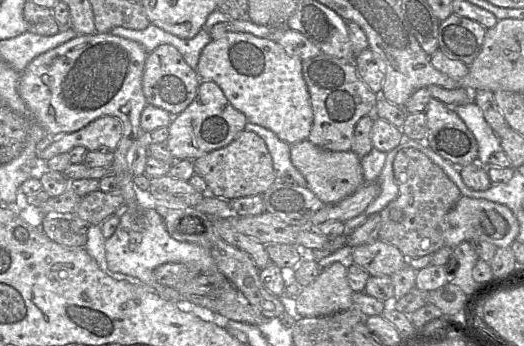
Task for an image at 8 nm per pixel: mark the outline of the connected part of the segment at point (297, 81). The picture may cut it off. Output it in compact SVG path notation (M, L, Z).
M228 31L222 38L211 40L202 50L196 71L201 80L216 83L230 104L243 113L248 122L272 131L289 145L307 140L313 122L309 92L302 74L302 60L290 56L274 40L251 33Z

